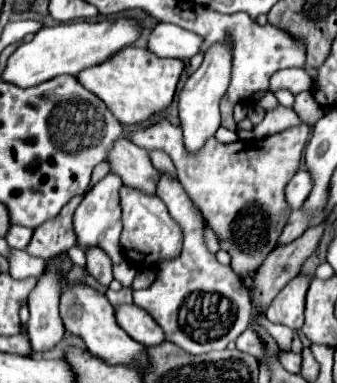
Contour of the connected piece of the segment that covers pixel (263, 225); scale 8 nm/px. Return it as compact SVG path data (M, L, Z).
M158 119L130 133L130 139L148 151L162 149L172 157L180 185L202 211L208 227L218 235L220 247L232 255L232 269L250 287L256 269L276 247L276 239L288 221L290 209L284 199L284 187L298 171L308 135L310 127L302 123L266 139L236 141L230 145L210 139L198 155L188 155L182 145L182 129L166 119Z

